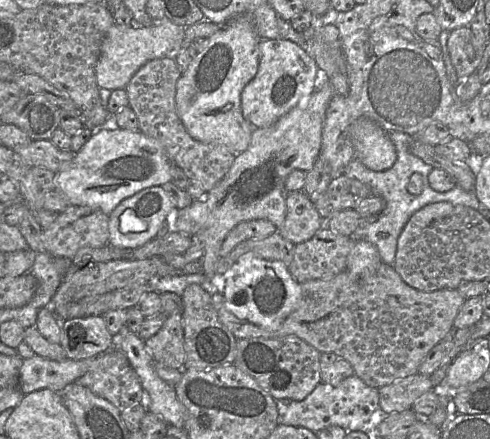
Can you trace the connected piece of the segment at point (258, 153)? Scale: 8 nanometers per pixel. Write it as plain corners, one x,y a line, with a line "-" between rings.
327,81
273,125
254,128
248,148
236,155
225,177
204,198
179,211
174,232
189,238
203,236
205,247
200,263
201,273
207,280
215,276
221,245
237,224
266,219
277,229
281,228
286,216
286,178
293,170
310,171
313,168
321,149
326,110
334,94
331,82

